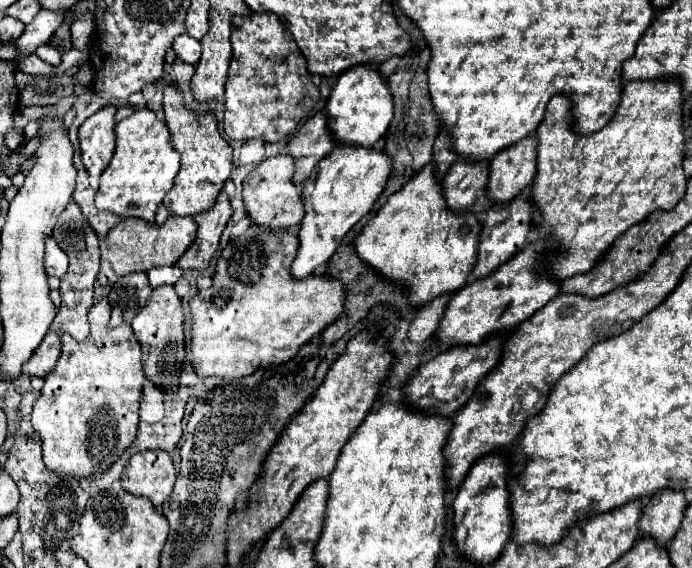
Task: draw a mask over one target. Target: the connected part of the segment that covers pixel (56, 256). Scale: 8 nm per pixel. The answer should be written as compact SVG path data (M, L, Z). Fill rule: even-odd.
M52 237L46 239L44 267L48 275L54 275L54 277L62 277L68 271L68 255L58 247L58 243Z

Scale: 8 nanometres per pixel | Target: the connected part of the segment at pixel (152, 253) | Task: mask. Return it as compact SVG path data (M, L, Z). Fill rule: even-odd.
M168 217L164 225L144 223L144 219L124 219L100 241L100 273L98 283L114 285L120 277L130 273L146 273L152 267L168 267L190 247L196 237L196 223L192 217Z

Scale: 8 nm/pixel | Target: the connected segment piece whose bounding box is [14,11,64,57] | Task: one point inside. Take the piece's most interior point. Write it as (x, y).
(38, 33)

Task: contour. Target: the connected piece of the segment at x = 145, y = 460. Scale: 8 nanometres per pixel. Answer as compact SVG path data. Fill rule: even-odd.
M142 451L132 455L120 479L124 491L136 497L148 497L154 507L160 507L170 497L174 481L176 469L166 451Z

